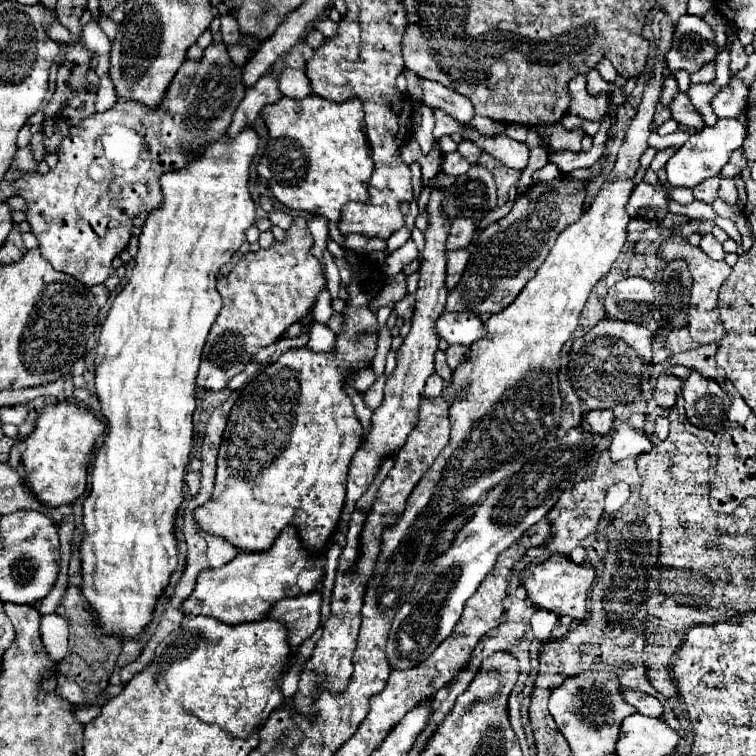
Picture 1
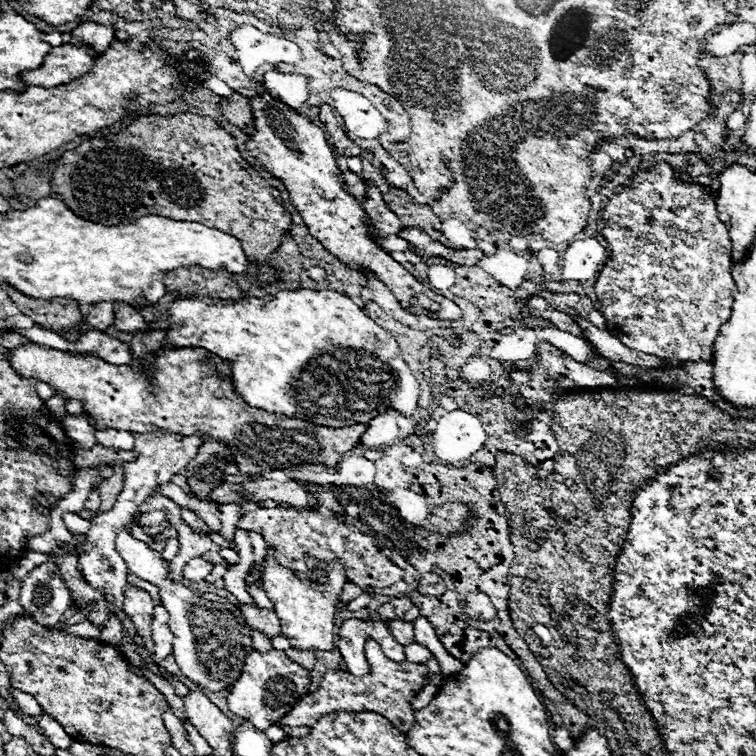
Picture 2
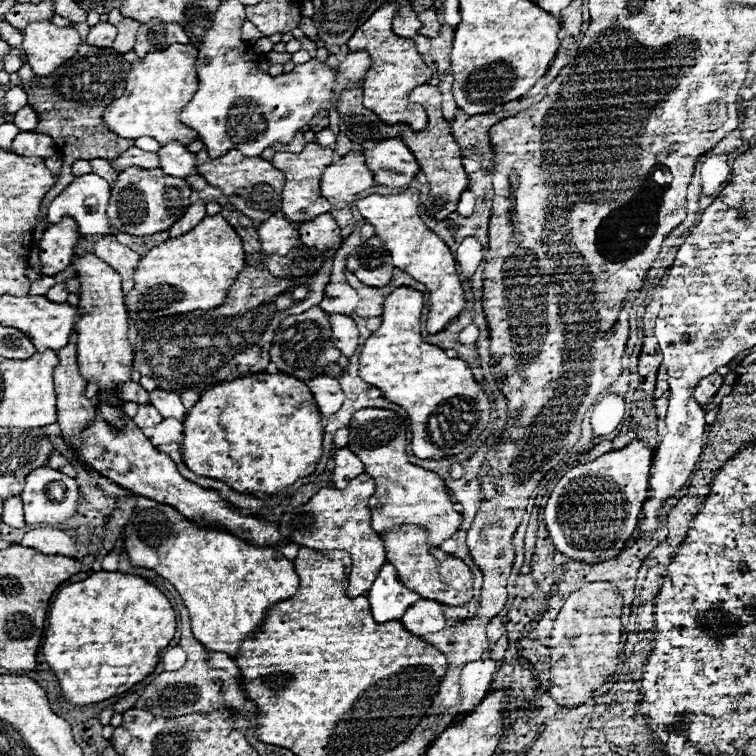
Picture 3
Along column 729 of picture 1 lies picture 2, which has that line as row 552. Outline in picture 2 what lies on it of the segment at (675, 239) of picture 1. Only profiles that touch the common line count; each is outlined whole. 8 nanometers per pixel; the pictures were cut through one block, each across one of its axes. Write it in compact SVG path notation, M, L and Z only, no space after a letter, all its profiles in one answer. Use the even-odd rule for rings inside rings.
M266 546L264 556L264 576L262 584L268 592L268 598L272 600L276 614L280 618L280 630L290 640L292 648L304 648L304 650L332 650L334 648L334 616L336 616L336 602L342 594L342 586L346 584L344 566L342 562L334 560L326 568L326 582L316 580L300 580L290 568L280 566L274 560L274 548Z

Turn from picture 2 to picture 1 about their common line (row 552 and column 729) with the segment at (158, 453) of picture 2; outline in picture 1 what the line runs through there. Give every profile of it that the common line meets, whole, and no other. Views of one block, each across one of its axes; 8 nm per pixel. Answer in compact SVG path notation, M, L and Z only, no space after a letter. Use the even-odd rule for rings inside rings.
M730 78L730 82L714 96L712 110L718 118L738 118L748 102L748 86L738 80Z

